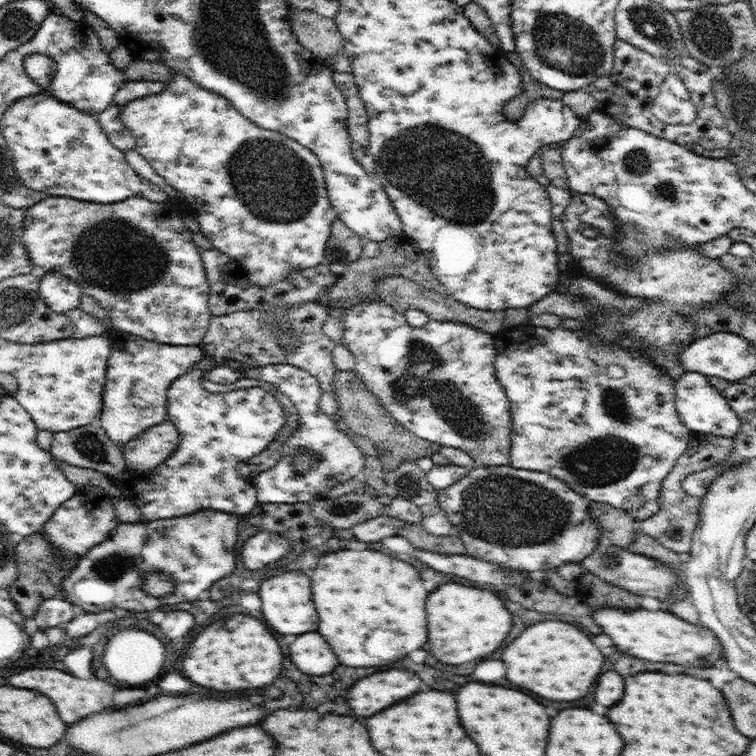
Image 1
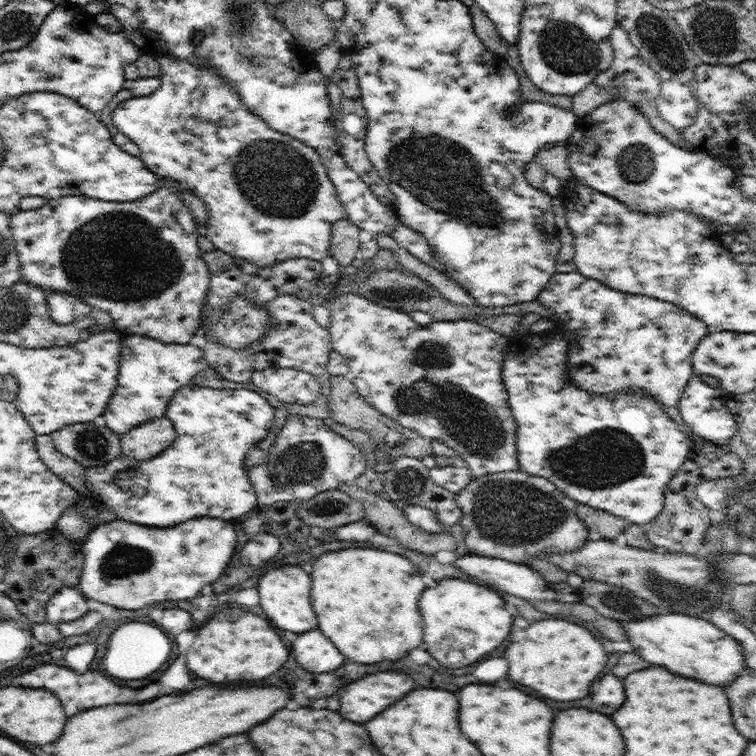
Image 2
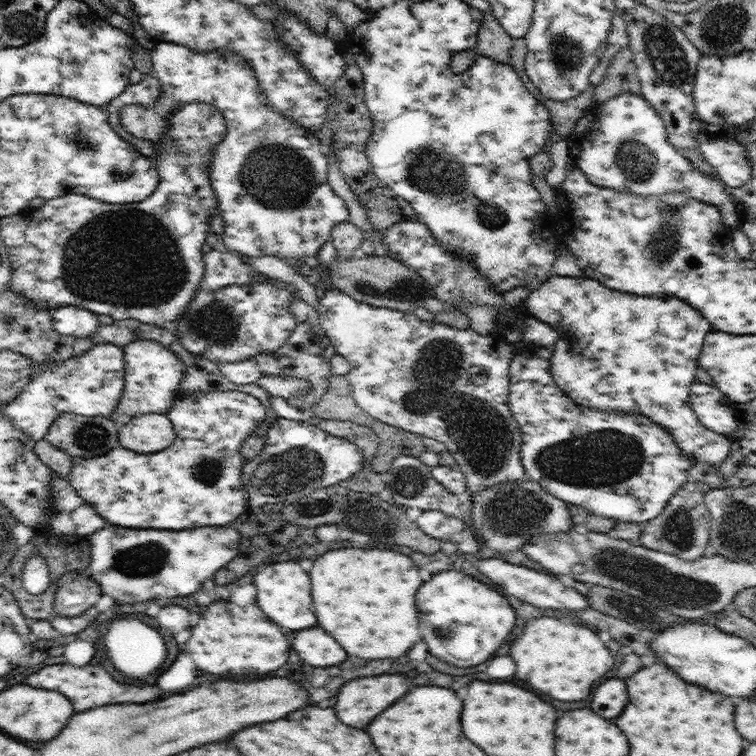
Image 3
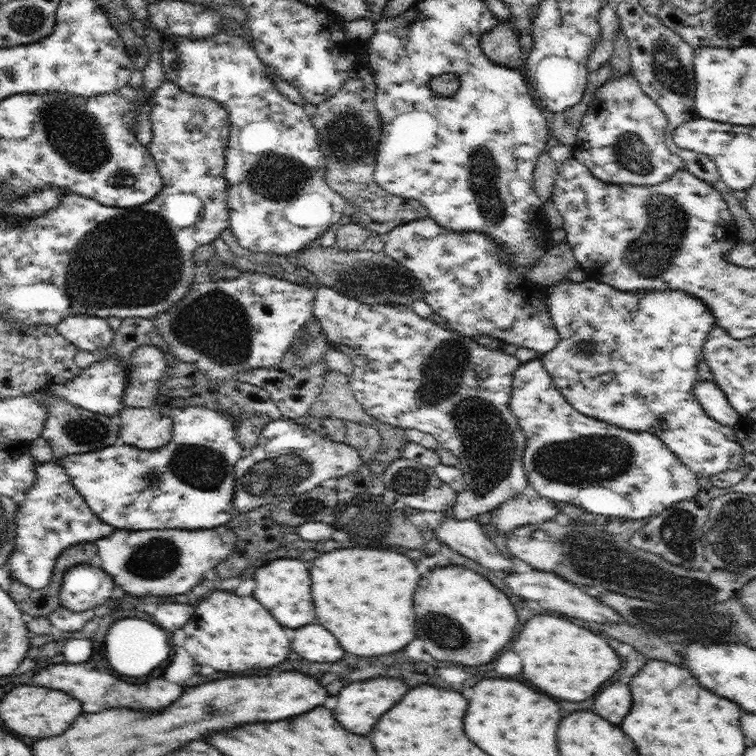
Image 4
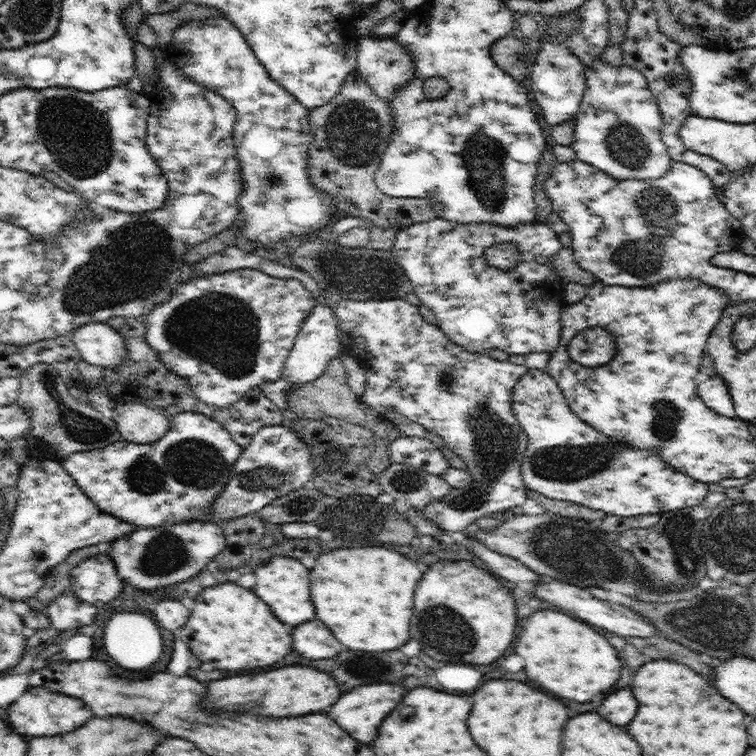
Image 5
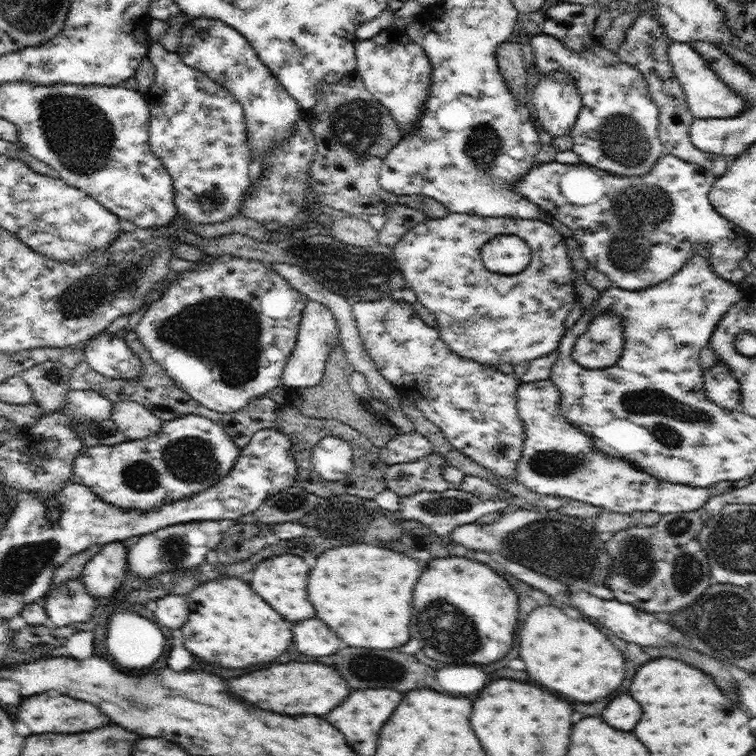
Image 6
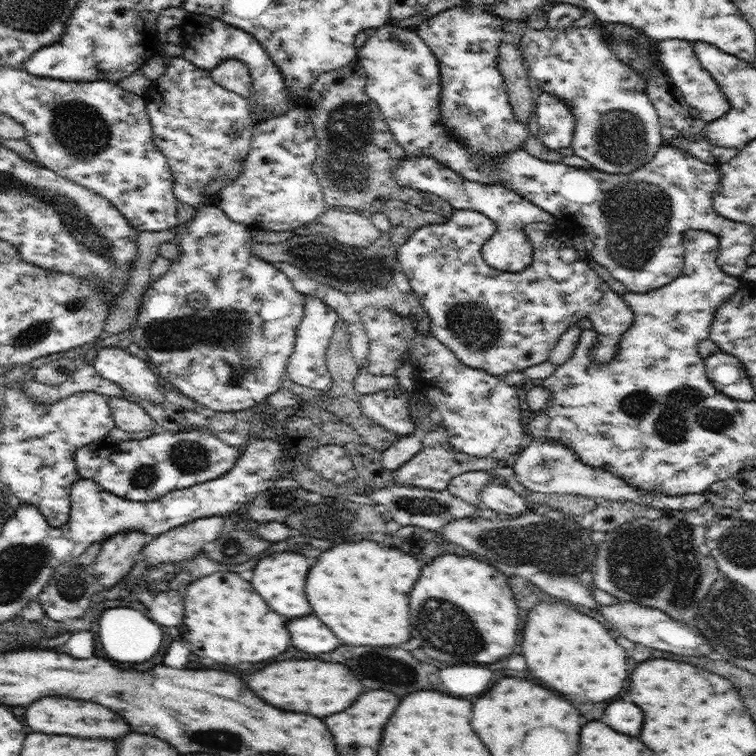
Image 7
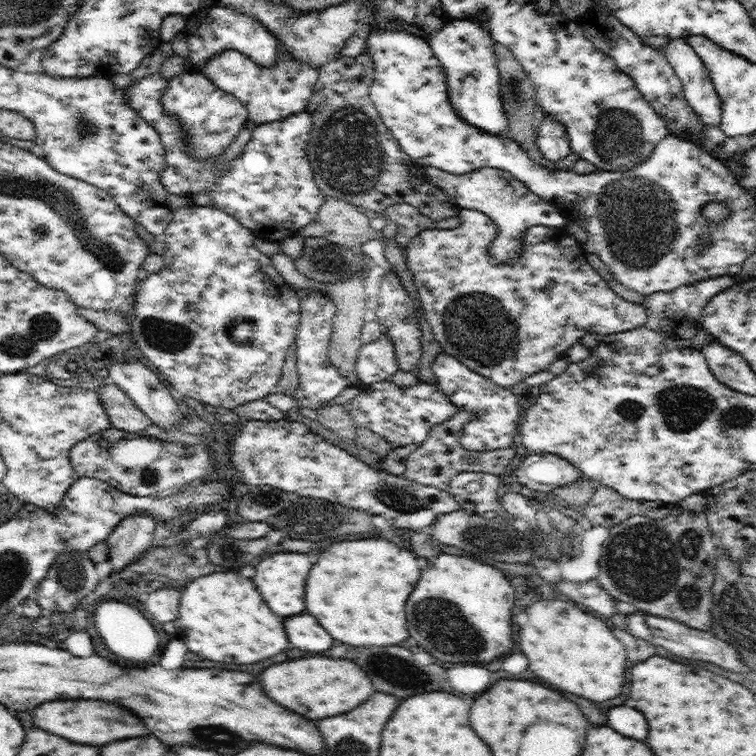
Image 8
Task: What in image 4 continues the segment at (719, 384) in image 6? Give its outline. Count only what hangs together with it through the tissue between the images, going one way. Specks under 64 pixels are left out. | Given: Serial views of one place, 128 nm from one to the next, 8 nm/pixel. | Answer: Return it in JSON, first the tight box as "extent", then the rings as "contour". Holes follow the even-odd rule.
{"extent":[693,379,741,428],"contour":[[[698,379],[693,393],[708,416],[711,416],[717,423],[735,428],[741,415],[730,406],[726,395],[714,381]]]}

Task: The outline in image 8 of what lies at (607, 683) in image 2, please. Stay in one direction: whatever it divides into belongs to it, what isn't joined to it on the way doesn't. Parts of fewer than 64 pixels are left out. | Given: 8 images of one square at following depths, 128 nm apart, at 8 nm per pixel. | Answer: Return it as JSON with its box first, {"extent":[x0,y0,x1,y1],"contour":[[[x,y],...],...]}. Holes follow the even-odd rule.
{"extent":[608,706,648,740],"contour":[[[614,706],[608,712],[608,726],[620,732],[622,736],[628,736],[634,740],[646,740],[648,736],[646,718],[630,706],[618,706],[618,708]]]}

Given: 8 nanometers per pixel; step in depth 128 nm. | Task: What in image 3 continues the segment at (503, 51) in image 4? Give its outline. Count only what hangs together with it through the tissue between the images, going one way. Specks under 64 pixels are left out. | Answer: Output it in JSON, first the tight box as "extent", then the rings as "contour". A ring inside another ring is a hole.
{"extent":[475,13,514,63],"contour":[[[483,13],[483,23],[477,34],[475,52],[492,60],[508,63],[514,39],[504,30],[492,13]]]}

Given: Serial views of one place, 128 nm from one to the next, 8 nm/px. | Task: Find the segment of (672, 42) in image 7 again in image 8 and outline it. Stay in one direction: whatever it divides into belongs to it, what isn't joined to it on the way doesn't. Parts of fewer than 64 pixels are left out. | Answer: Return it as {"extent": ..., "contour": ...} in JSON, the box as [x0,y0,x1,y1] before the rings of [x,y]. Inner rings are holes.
{"extent":[663,39,722,125],"contour":[[[671,39],[663,48],[668,62],[682,83],[688,104],[706,125],[721,123],[722,101],[715,91],[709,70],[684,39]]]}

